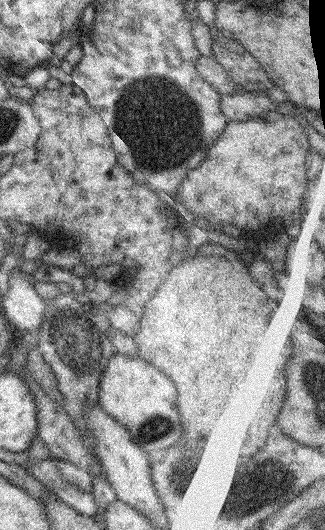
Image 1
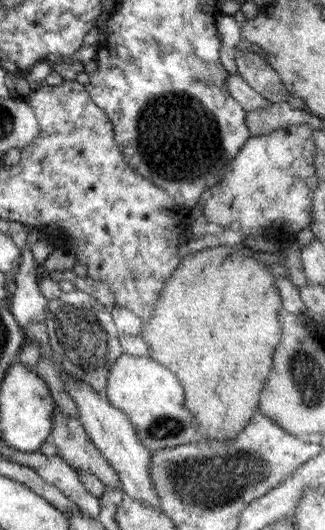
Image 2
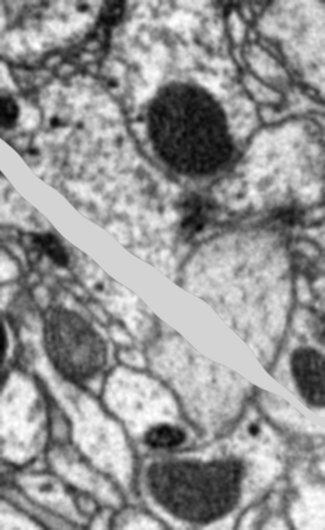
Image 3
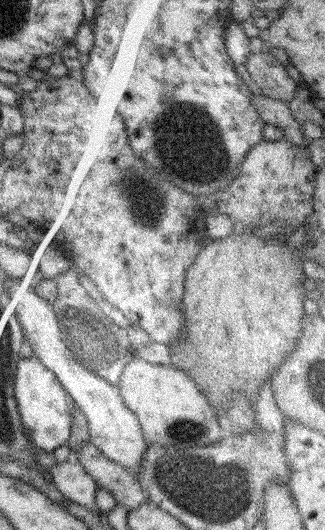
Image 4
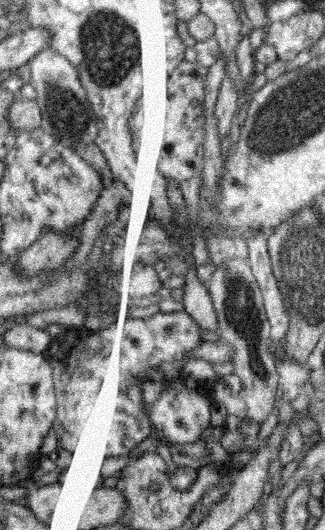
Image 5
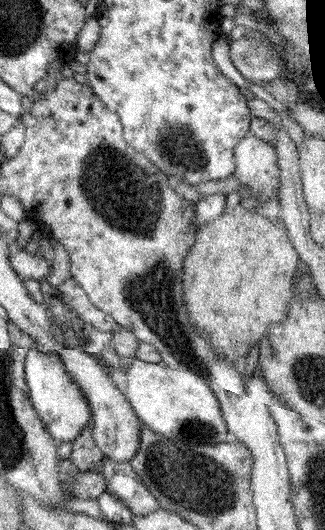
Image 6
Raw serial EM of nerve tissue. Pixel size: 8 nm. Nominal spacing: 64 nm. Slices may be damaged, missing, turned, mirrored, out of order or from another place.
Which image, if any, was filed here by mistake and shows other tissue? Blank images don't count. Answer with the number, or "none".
5

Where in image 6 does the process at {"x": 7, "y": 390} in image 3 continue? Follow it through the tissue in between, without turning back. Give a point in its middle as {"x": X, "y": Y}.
{"x": 60, "y": 403}

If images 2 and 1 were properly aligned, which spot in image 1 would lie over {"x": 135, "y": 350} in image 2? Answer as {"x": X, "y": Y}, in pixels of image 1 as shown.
{"x": 132, "y": 352}

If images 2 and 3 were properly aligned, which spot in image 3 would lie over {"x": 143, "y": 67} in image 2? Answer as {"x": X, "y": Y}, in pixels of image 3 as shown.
{"x": 152, "y": 55}

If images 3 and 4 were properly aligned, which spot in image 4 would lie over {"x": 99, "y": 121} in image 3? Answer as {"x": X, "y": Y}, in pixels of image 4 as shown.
{"x": 84, "y": 130}

